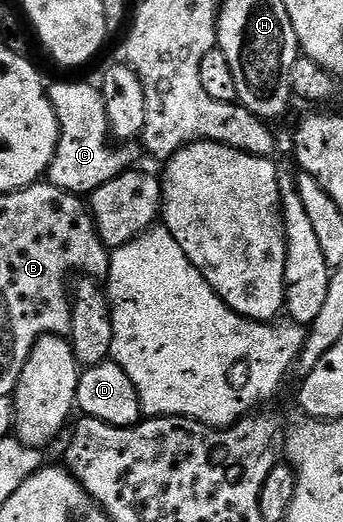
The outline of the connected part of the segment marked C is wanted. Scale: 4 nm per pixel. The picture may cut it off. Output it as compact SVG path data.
M59 82L55 87L50 87L49 97L59 121L59 143L46 173L52 186L71 194L89 196L101 184L113 180L132 165L127 148L113 144L109 137L111 125L107 119L103 92L98 85L90 86L87 82Z

